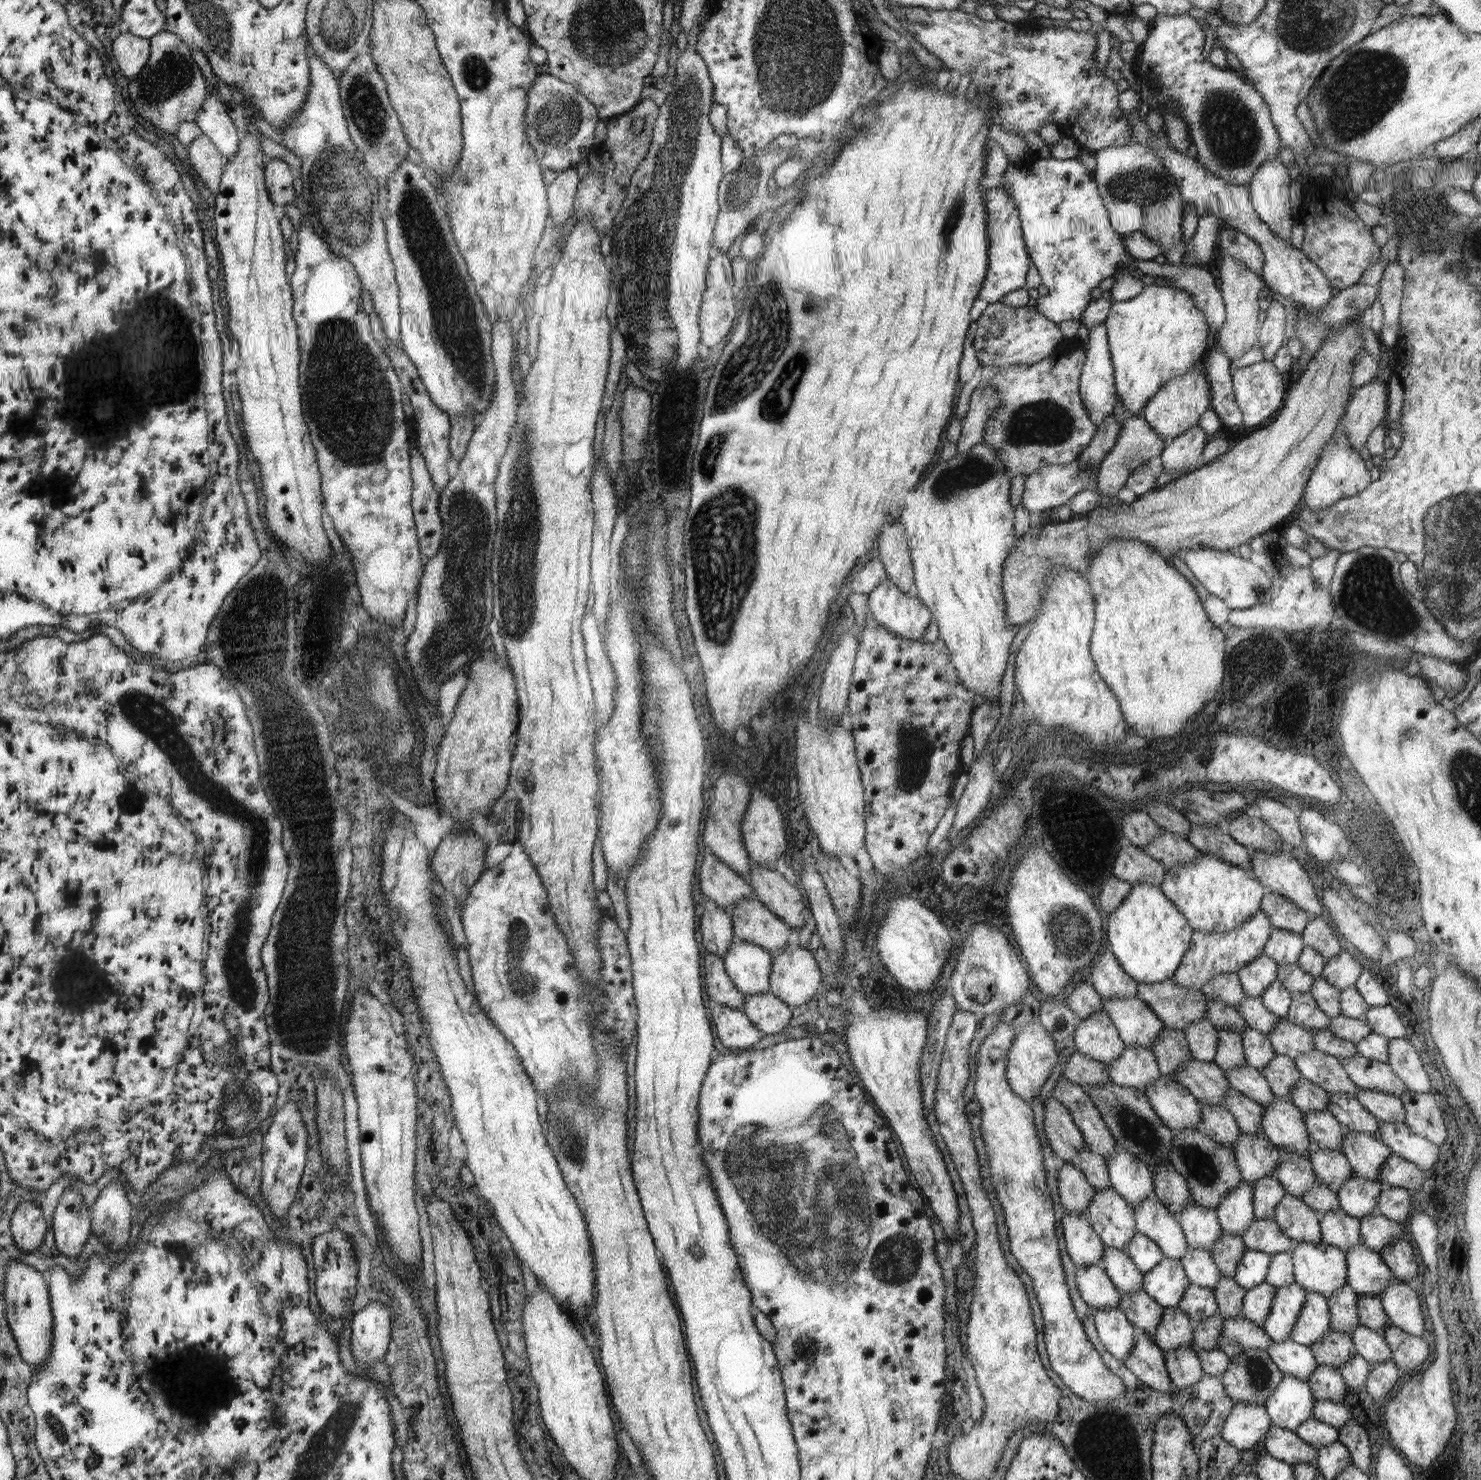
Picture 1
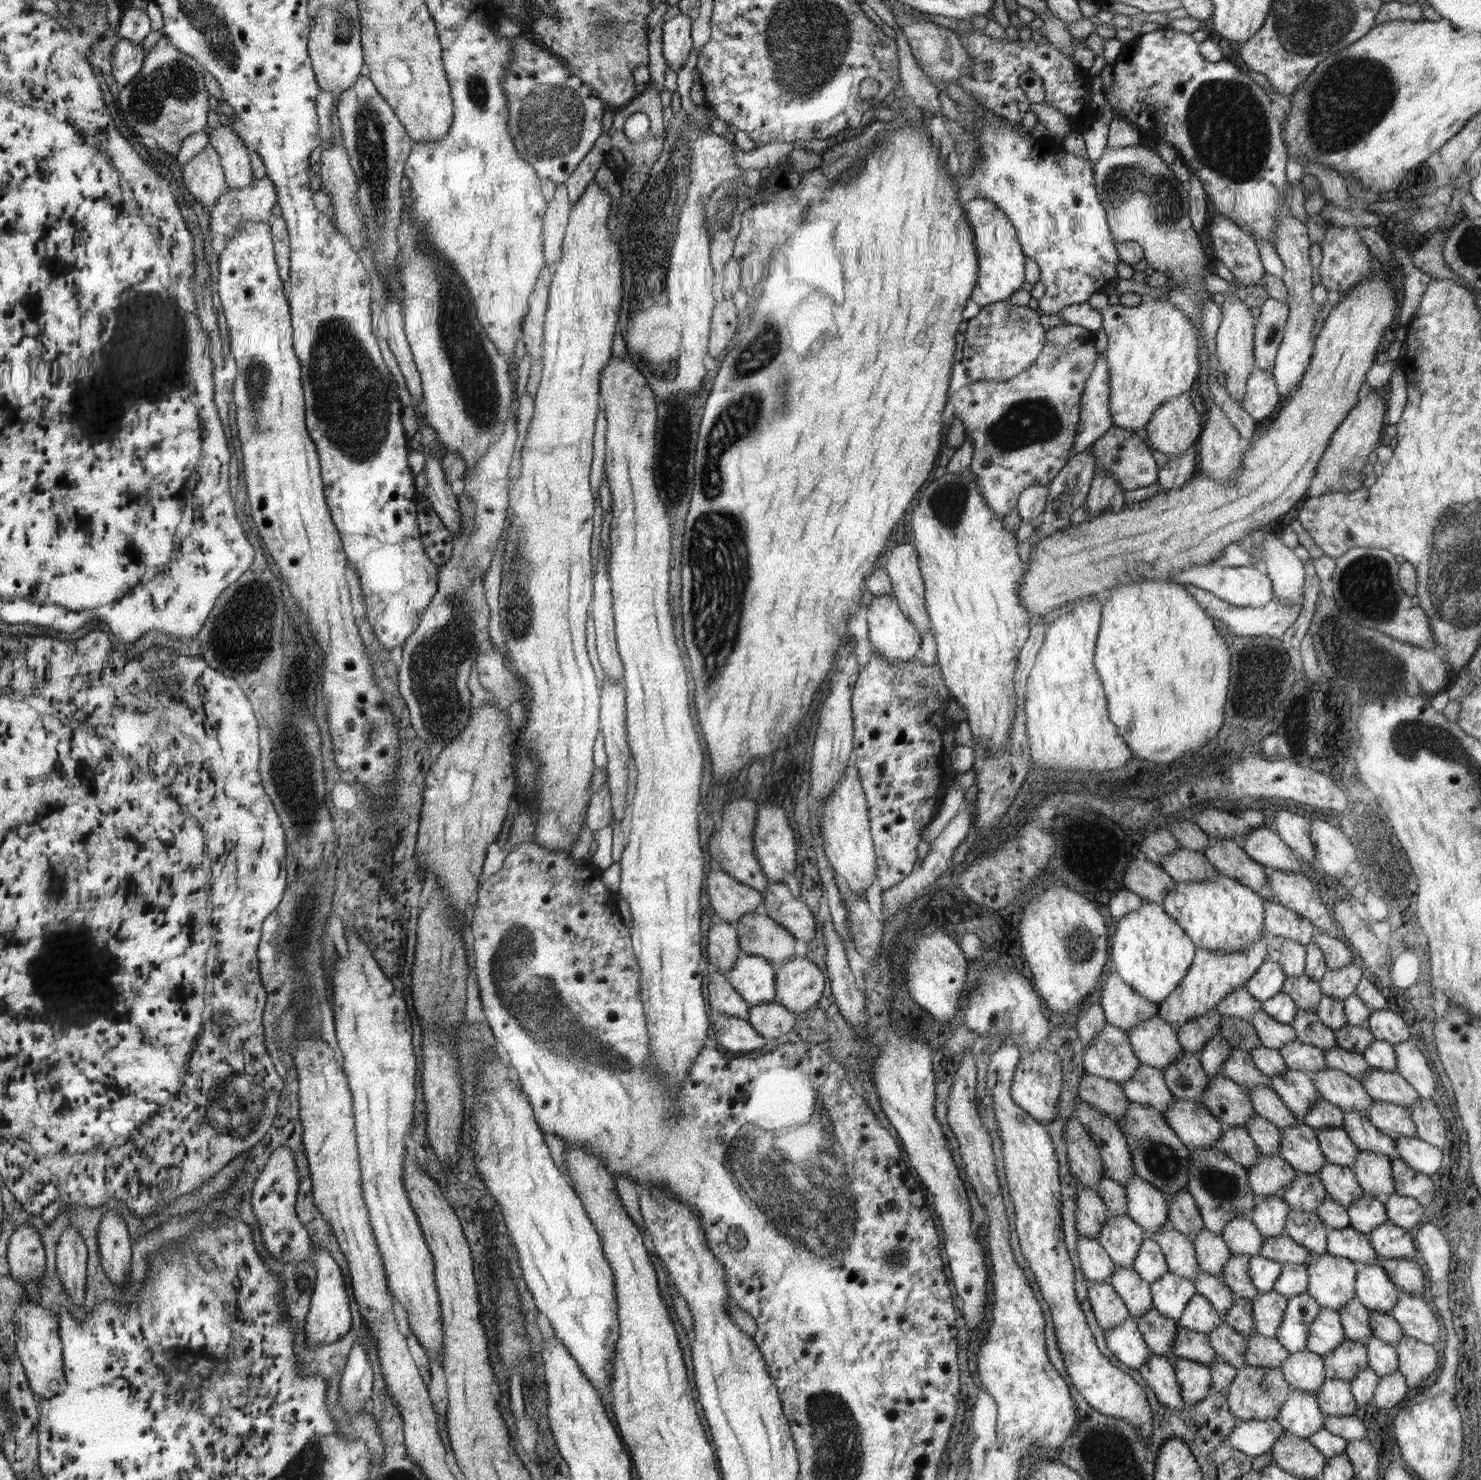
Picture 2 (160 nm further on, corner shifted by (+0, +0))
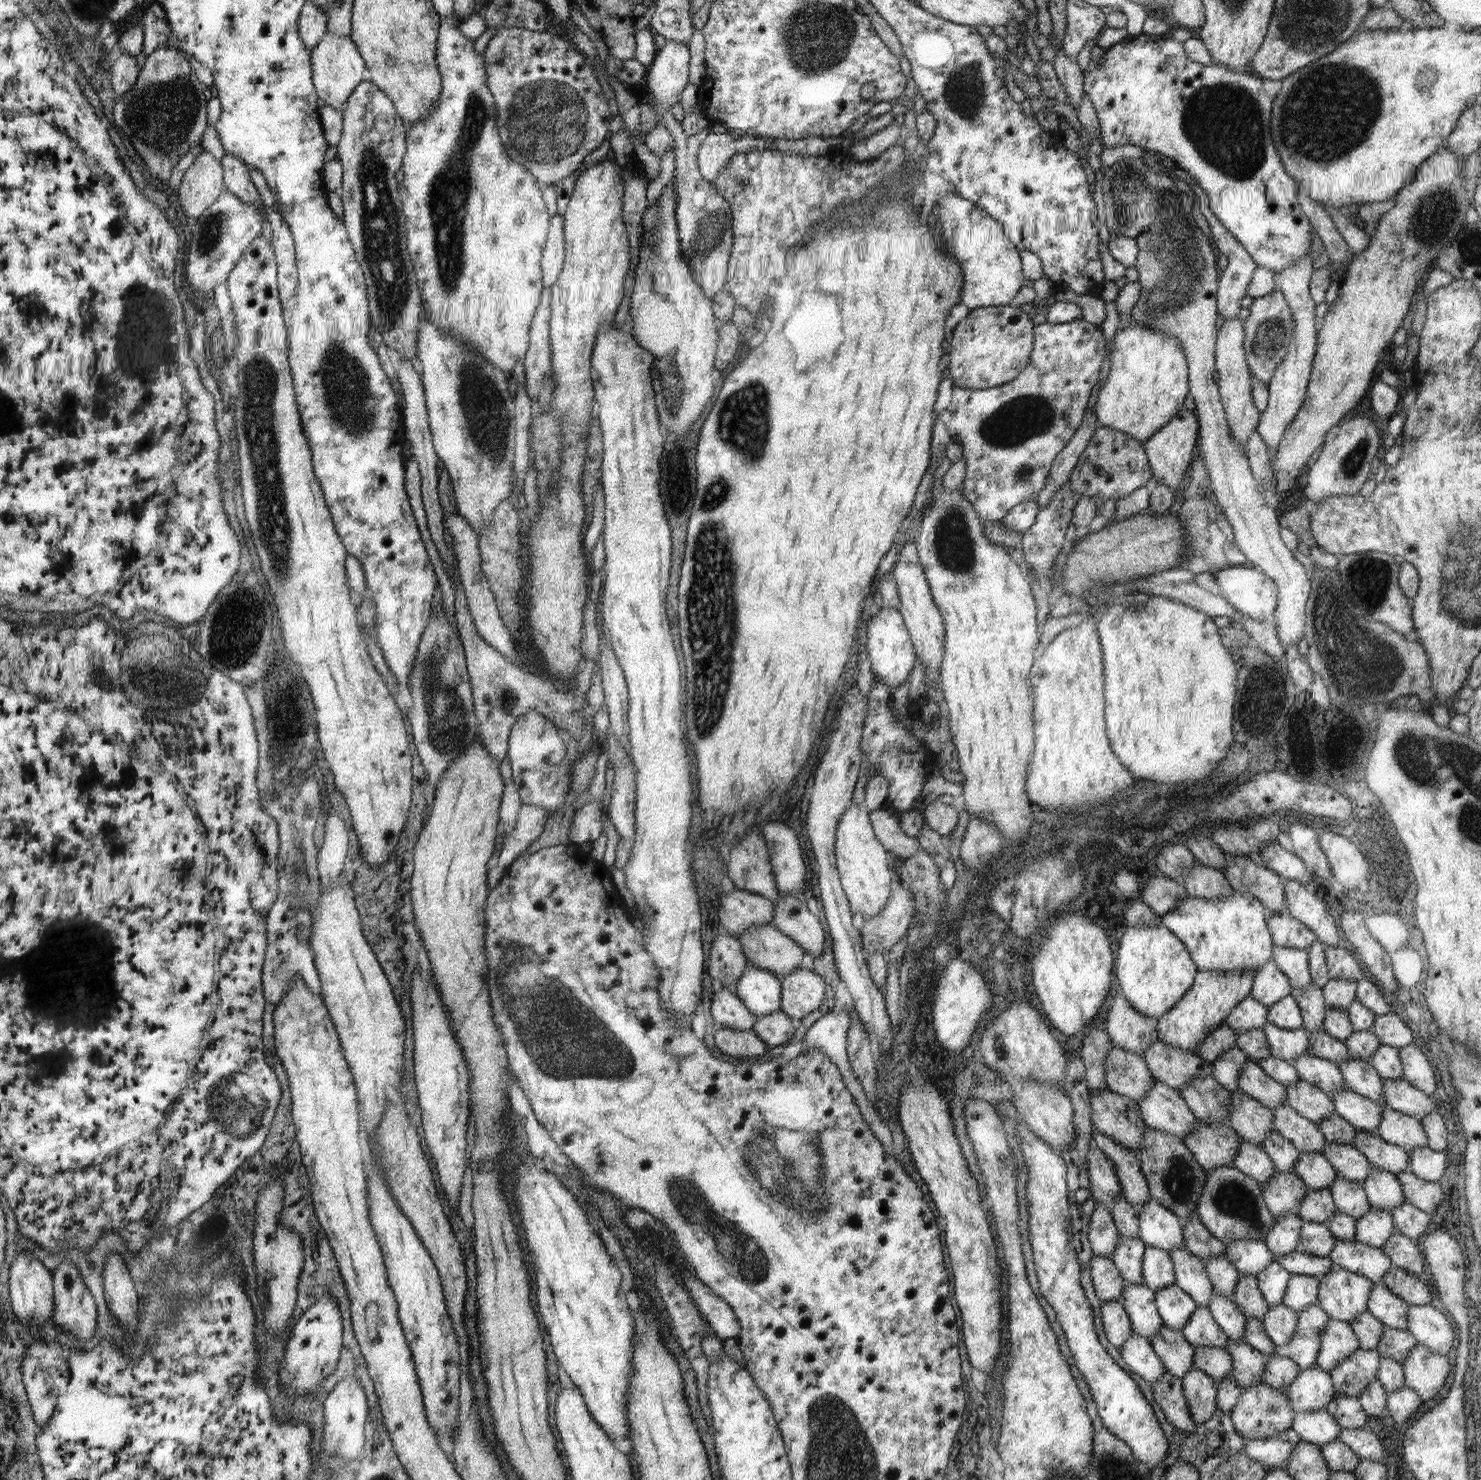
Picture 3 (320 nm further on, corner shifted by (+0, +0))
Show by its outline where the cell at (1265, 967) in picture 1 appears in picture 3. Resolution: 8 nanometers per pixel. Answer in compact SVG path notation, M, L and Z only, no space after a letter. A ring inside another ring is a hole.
M1271 960L1262 966L1254 975L1251 993L1254 1000L1264 1006L1270 1007L1279 1000L1286 998L1293 991L1289 978L1286 977L1278 966Z

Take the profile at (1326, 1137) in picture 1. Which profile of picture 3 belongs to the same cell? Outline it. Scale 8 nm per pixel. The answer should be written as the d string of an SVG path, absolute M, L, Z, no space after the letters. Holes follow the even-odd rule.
M1327 1142L1322 1154L1337 1170L1337 1176L1342 1176L1352 1182L1364 1181L1371 1171L1370 1162L1354 1145Z

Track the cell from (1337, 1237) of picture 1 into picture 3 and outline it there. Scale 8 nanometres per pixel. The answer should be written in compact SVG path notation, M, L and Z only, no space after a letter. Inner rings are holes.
M1337 1240L1328 1256L1334 1266L1369 1278L1372 1282L1383 1280L1383 1276L1393 1267L1392 1261L1383 1250L1352 1240Z

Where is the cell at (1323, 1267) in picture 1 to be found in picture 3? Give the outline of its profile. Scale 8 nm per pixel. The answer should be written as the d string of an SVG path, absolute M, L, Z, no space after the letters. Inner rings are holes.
M1334 1266L1326 1276L1319 1278L1319 1300L1318 1306L1334 1320L1352 1322L1361 1312L1367 1311L1370 1291L1373 1289L1373 1282L1365 1276L1350 1272L1345 1268Z

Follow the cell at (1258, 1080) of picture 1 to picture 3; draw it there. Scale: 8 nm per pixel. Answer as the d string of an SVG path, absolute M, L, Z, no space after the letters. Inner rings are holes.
M1290 1105L1272 1110L1275 1131L1287 1138L1300 1152L1320 1152L1327 1143L1317 1124L1300 1116Z

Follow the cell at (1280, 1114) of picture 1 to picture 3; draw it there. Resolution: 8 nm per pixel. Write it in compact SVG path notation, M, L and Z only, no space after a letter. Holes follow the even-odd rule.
M1301 1152L1293 1173L1301 1178L1308 1190L1314 1191L1330 1189L1337 1177L1337 1170L1320 1152Z

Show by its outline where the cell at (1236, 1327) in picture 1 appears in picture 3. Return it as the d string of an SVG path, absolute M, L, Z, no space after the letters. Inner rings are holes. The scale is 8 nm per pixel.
M1278 1351L1275 1354L1266 1354L1262 1381L1273 1389L1287 1393L1290 1384L1298 1377L1299 1370L1298 1364L1286 1356L1280 1356Z

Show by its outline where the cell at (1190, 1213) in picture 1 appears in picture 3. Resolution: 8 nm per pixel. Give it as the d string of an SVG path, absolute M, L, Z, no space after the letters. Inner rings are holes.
M1224 1254L1211 1256L1204 1260L1205 1269L1213 1286L1213 1291L1220 1296L1231 1296L1240 1277L1236 1267Z

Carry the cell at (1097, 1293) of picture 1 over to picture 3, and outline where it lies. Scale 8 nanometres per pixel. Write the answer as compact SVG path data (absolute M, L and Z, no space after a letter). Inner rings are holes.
M1104 1300L1101 1306L1101 1320L1107 1339L1116 1348L1120 1348L1134 1333L1121 1301Z

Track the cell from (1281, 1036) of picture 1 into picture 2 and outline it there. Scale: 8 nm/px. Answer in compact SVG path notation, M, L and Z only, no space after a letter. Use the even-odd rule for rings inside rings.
M1298 1040L1280 1049L1287 1068L1312 1076L1326 1065L1325 1052Z

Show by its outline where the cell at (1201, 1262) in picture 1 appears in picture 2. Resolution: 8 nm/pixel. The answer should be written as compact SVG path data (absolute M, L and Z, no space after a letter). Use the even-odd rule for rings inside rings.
M1199 1268L1193 1285L1196 1292L1205 1296L1220 1317L1229 1311L1235 1295L1230 1287L1223 1281L1222 1276L1212 1276Z

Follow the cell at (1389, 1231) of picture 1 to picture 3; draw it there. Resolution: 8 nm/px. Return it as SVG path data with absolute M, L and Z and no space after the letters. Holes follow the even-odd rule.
M1396 1230L1381 1248L1394 1267L1419 1277L1424 1275L1424 1255L1417 1243Z

